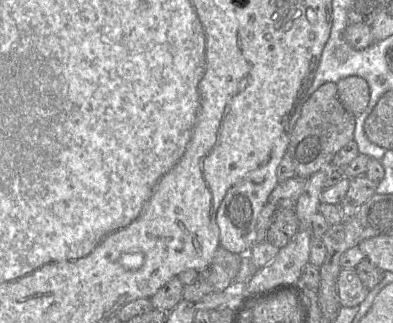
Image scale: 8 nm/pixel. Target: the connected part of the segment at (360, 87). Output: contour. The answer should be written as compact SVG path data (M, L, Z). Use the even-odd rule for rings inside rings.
M348 76L339 80L336 85L338 97L348 112L356 116L366 109L370 98L370 90L364 78Z

